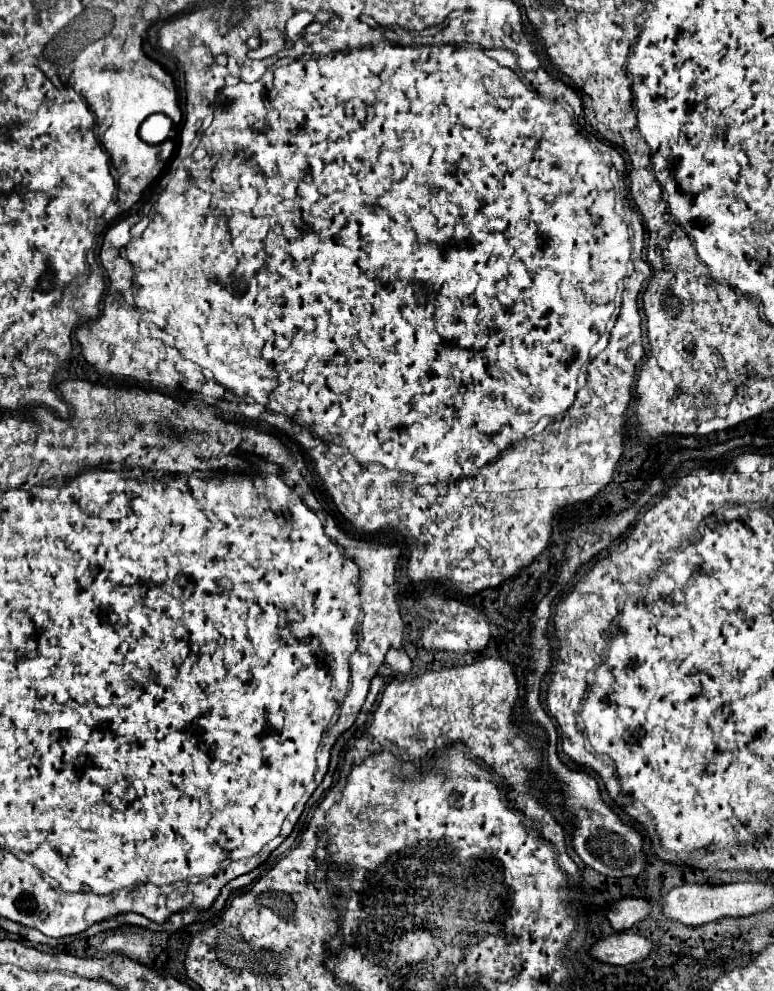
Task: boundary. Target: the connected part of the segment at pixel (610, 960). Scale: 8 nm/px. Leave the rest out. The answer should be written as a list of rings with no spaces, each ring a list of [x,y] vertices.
[[[615,934],[609,938],[599,940],[593,948],[591,954],[607,964],[631,964],[631,962],[641,962],[645,960],[653,950],[653,942],[647,940],[645,936],[639,934]]]

